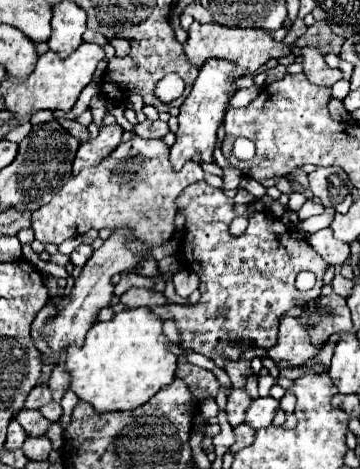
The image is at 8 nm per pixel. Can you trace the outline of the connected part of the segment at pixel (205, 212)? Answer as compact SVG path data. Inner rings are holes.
M203 180L187 186L177 200L177 206L185 212L185 238L181 244L183 262L201 278L201 300L197 306L153 308L153 314L175 322L181 334L181 348L203 354L223 370L225 358L239 360L243 348L253 342L259 348L275 346L279 316L295 306L301 306L301 302L309 302L319 296L327 268L325 260L317 256L305 240L291 238L291 230L267 212L251 214L247 232L239 238L231 236L231 220L235 216L249 214L249 210L243 204L229 202L223 190L213 188ZM301 270L309 270L317 276L317 284L309 292L299 292L295 288L295 278ZM229 338L239 338L243 344L233 348Z

